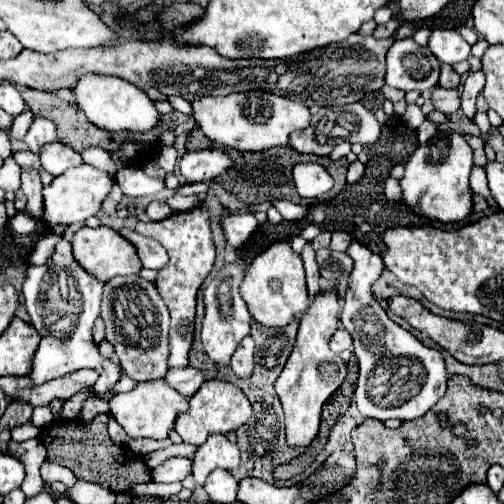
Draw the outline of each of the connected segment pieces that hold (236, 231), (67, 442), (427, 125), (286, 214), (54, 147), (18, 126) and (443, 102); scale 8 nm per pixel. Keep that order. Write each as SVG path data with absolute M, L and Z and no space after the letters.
M238 212L234 216L224 216L222 218L222 226L224 226L226 240L236 250L244 248L252 240L256 230L258 230L258 222L256 222L252 212Z
M98 414L90 422L80 420L54 420L52 426L42 434L48 460L66 466L78 480L100 484L112 492L126 492L130 484L150 482L150 468L142 456L134 454L128 446L114 446L108 436L108 414Z
M425 120L416 130L419 144L425 144L428 142L428 140L430 140L430 138L432 138L436 132L438 132L437 126L432 122Z
M274 198L270 202L282 214L284 220L300 220L300 218L306 216L306 208L304 206L298 206L298 204L292 204L288 200L280 200L280 198Z
M62 142L44 146L44 150L40 152L40 160L42 160L42 168L48 170L52 176L60 176L68 168L84 164L82 156Z
M24 112L24 114L20 114L20 116L16 116L14 118L14 124L12 124L12 128L10 128L10 134L14 136L14 138L24 138L26 136L26 132L28 132L28 128L30 128L30 124L32 124L32 114L30 112Z
M434 88L432 90L432 104L442 114L454 114L460 108L460 92Z

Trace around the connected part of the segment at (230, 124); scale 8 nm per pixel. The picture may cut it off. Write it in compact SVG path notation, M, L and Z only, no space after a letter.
M268 92L204 96L192 102L192 108L196 124L212 142L236 150L264 150L272 146L284 146L288 142L290 132L308 128L310 124L310 110L304 104Z

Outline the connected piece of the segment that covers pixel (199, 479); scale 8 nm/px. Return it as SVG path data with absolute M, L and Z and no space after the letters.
M210 434L208 440L198 448L194 456L192 478L196 486L202 486L208 474L216 468L232 470L240 464L240 450L236 444L230 444L224 434Z

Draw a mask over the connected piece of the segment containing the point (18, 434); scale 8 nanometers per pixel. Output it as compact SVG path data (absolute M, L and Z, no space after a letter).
M32 422L12 428L12 440L22 442L22 440L28 440L28 438L36 438L36 436L40 436L40 428L36 428Z

